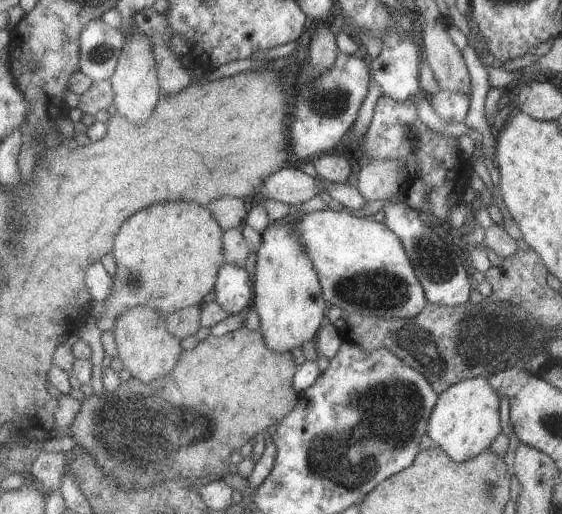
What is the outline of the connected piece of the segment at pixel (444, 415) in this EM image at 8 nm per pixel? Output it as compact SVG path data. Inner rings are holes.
M475 377L451 385L440 393L439 401L432 409L432 419L428 436L434 445L444 449L444 453L455 462L464 462L488 450L498 437L500 428L500 397L488 383L487 377Z

